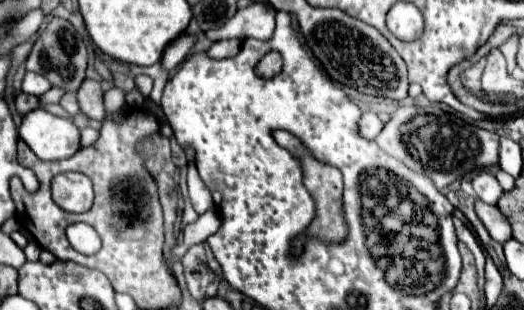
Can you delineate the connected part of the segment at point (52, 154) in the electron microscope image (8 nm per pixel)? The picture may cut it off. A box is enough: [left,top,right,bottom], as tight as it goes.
[19,108,81,160]

